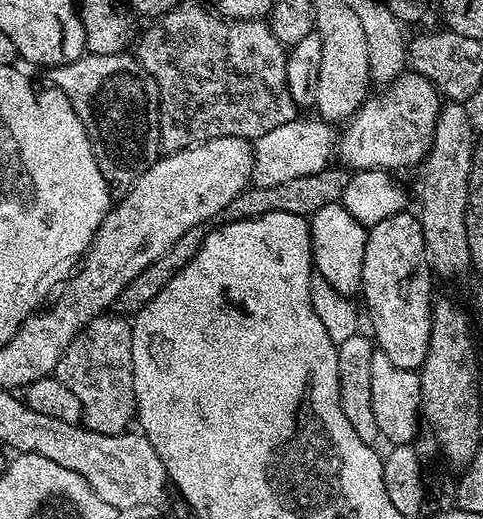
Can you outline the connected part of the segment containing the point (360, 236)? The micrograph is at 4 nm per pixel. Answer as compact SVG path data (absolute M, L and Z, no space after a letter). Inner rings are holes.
M343 203L325 205L309 217L311 261L315 271L324 276L338 294L354 296L361 291L367 227L360 225Z

